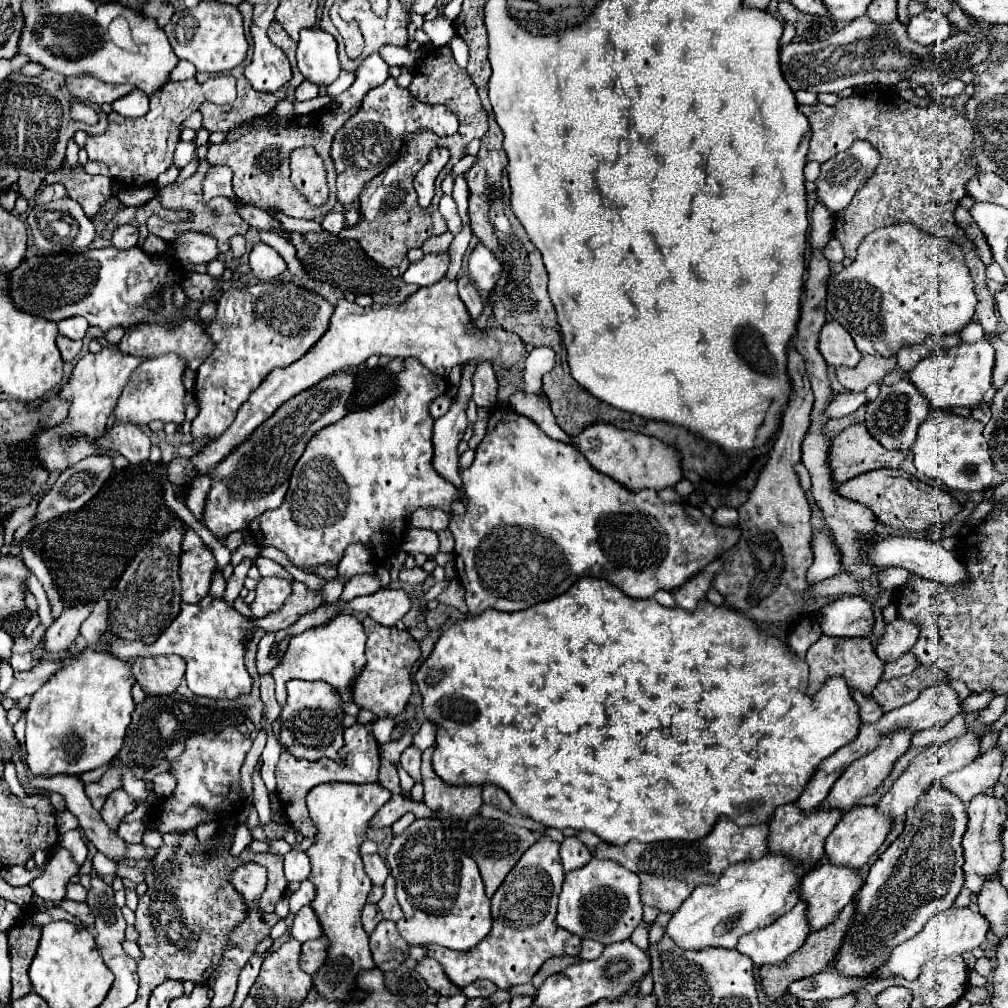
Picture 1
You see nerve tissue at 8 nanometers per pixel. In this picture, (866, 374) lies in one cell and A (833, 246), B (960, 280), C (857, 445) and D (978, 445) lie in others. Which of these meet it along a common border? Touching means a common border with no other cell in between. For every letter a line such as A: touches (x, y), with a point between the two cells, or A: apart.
A: apart
B: touches (878, 355)
C: apart
D: apart

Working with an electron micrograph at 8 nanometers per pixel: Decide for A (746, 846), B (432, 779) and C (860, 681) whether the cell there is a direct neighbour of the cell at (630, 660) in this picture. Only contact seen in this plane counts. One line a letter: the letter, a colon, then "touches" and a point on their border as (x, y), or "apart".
A: touches (685, 840)
B: touches (443, 779)
C: touches (824, 682)

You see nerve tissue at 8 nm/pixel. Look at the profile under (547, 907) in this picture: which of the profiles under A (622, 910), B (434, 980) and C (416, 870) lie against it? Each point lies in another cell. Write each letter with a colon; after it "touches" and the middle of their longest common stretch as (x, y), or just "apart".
A: touches (556, 912)
B: touches (443, 972)
C: touches (477, 943)

